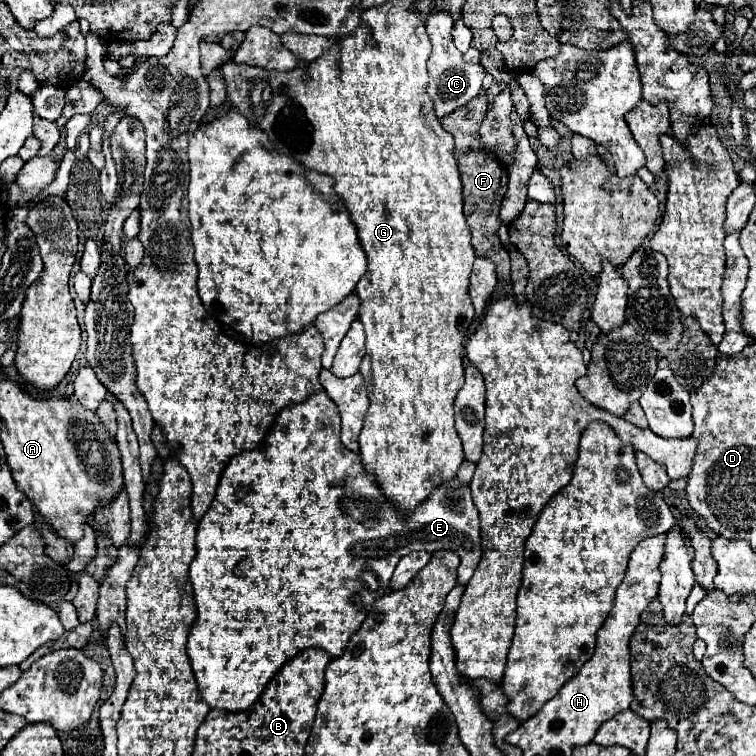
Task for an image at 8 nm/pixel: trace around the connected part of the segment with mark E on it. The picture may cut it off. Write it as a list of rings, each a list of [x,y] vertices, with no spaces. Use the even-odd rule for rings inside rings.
[[[315,392],[299,406],[285,408],[283,412],[279,412],[271,432],[267,434],[267,438],[263,440],[263,444],[259,448],[241,452],[229,460],[227,468],[221,474],[215,500],[211,502],[209,510],[197,524],[197,556],[193,558],[193,562],[189,566],[189,578],[193,584],[195,604],[197,604],[197,618],[189,630],[187,654],[189,654],[191,668],[193,668],[197,686],[199,686],[199,696],[203,702],[209,704],[209,708],[227,710],[227,712],[243,712],[243,710],[251,708],[251,704],[255,704],[255,700],[265,690],[271,676],[275,676],[275,672],[279,672],[279,668],[287,660],[291,660],[295,654],[299,654],[305,648],[319,648],[319,650],[327,652],[331,658],[341,656],[349,638],[353,636],[353,632],[359,630],[359,626],[363,624],[367,612],[371,610],[371,604],[391,592],[391,586],[389,586],[391,574],[393,574],[397,562],[405,554],[409,554],[413,550],[427,550],[427,552],[453,550],[453,552],[457,552],[457,556],[461,558],[461,566],[459,566],[459,582],[461,584],[469,582],[469,578],[473,576],[473,572],[479,564],[479,558],[481,558],[479,514],[471,500],[469,486],[459,484],[459,480],[455,478],[455,480],[451,480],[451,484],[443,484],[443,488],[437,488],[431,494],[431,500],[425,500],[415,510],[415,516],[411,516],[411,520],[399,520],[399,516],[395,516],[395,512],[391,512],[391,508],[387,508],[387,502],[383,500],[379,488],[375,488],[375,480],[371,480],[371,476],[367,476],[363,472],[363,468],[359,468],[359,456],[351,450],[343,448],[339,434],[341,434],[339,412],[337,412],[333,400],[329,400],[329,396],[325,392]]]

